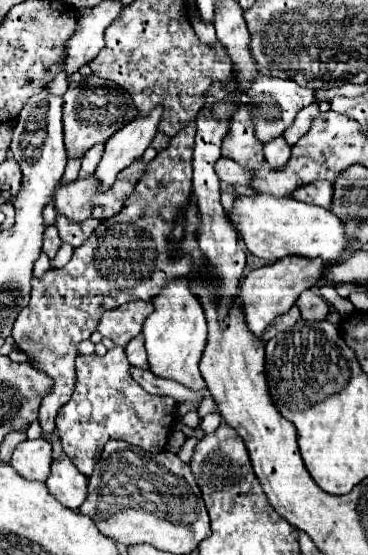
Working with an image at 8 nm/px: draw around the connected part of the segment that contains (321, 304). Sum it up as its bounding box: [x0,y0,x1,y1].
[298,290,330,322]

